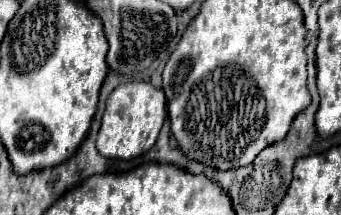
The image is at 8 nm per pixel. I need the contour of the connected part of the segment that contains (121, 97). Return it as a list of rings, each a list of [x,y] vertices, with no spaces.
[[[128,81],[118,85],[108,101],[102,117],[102,127],[96,139],[96,149],[108,159],[132,159],[146,153],[154,143],[166,119],[164,91],[148,81]]]

